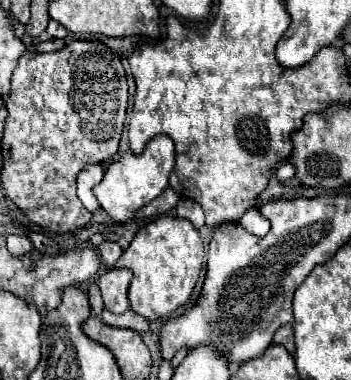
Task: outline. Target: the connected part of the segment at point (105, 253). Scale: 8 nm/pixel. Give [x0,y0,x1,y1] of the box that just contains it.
[98,239,122,265]

